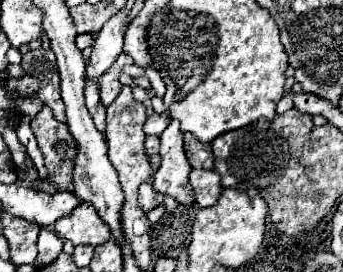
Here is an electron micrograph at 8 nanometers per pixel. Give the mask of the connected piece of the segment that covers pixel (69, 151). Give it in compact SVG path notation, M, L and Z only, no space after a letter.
M48 106L32 118L30 128L38 140L38 148L44 156L44 166L48 168L48 182L58 192L74 190L74 158L78 154L78 144L64 122L58 122Z

